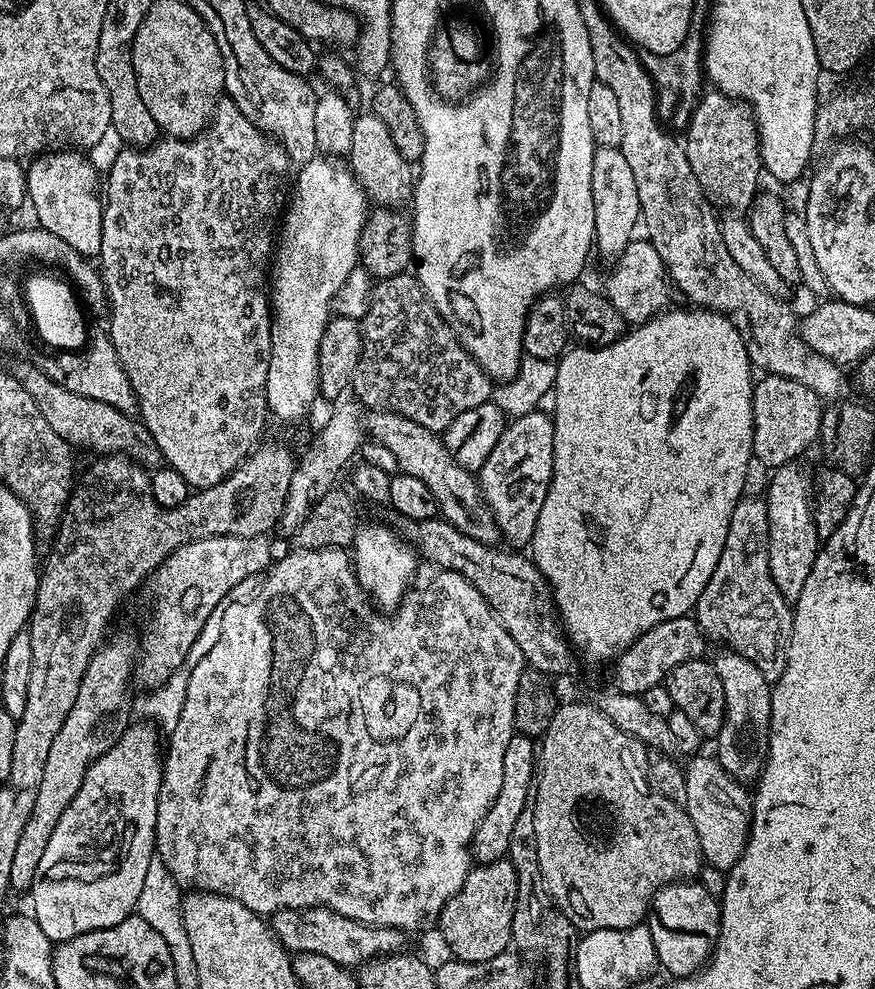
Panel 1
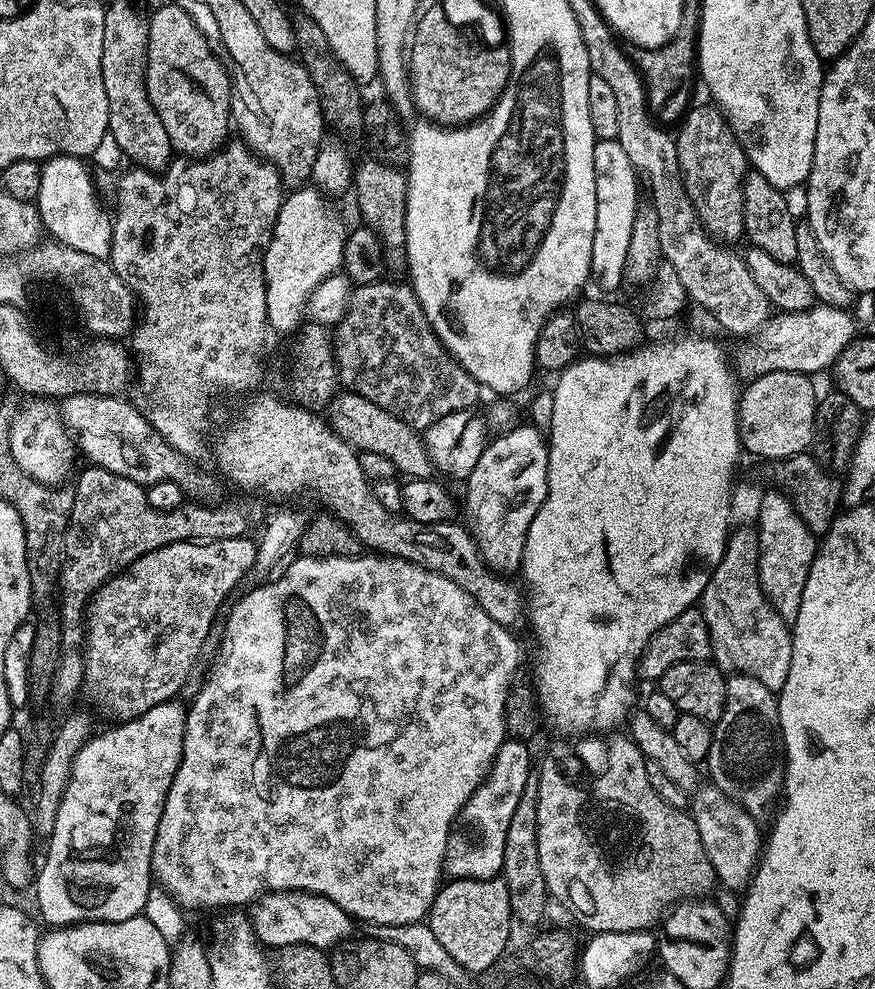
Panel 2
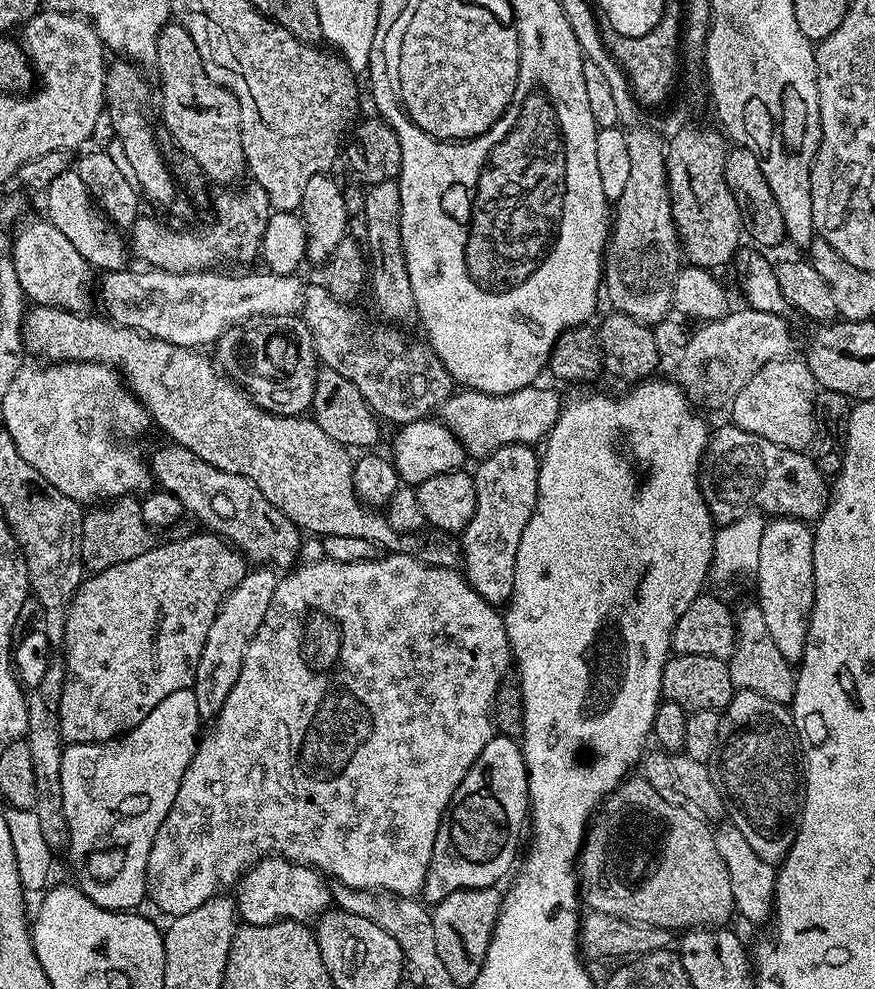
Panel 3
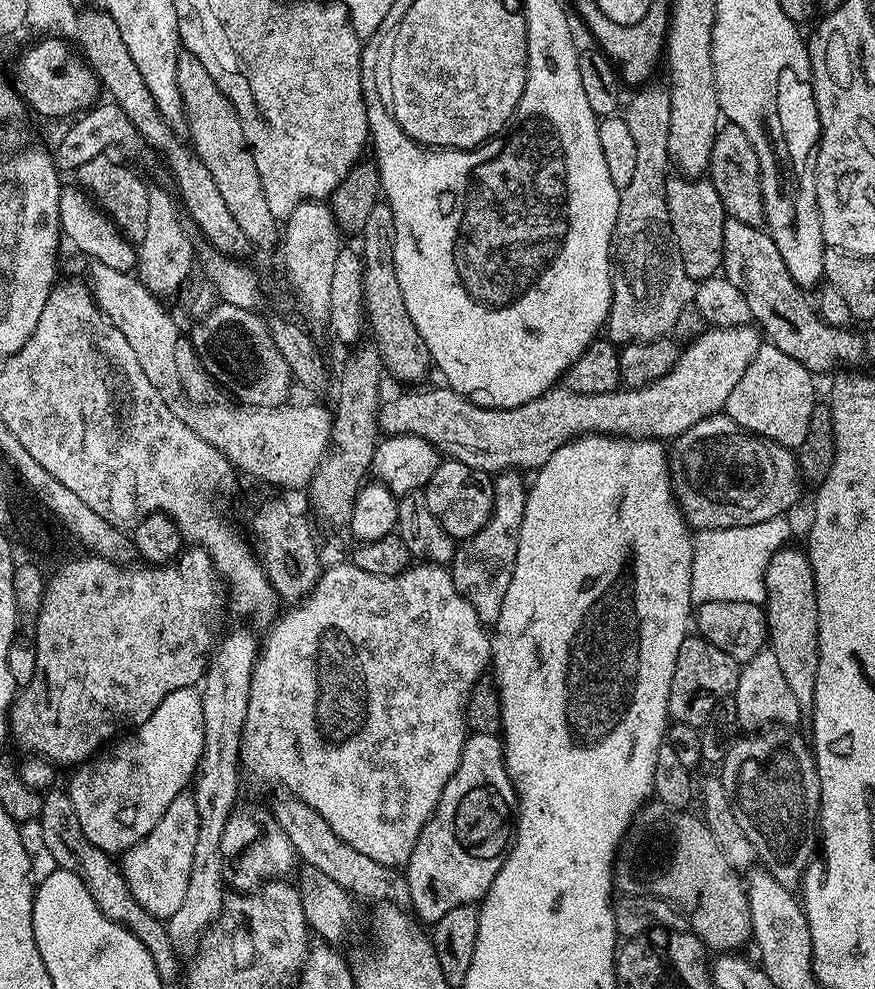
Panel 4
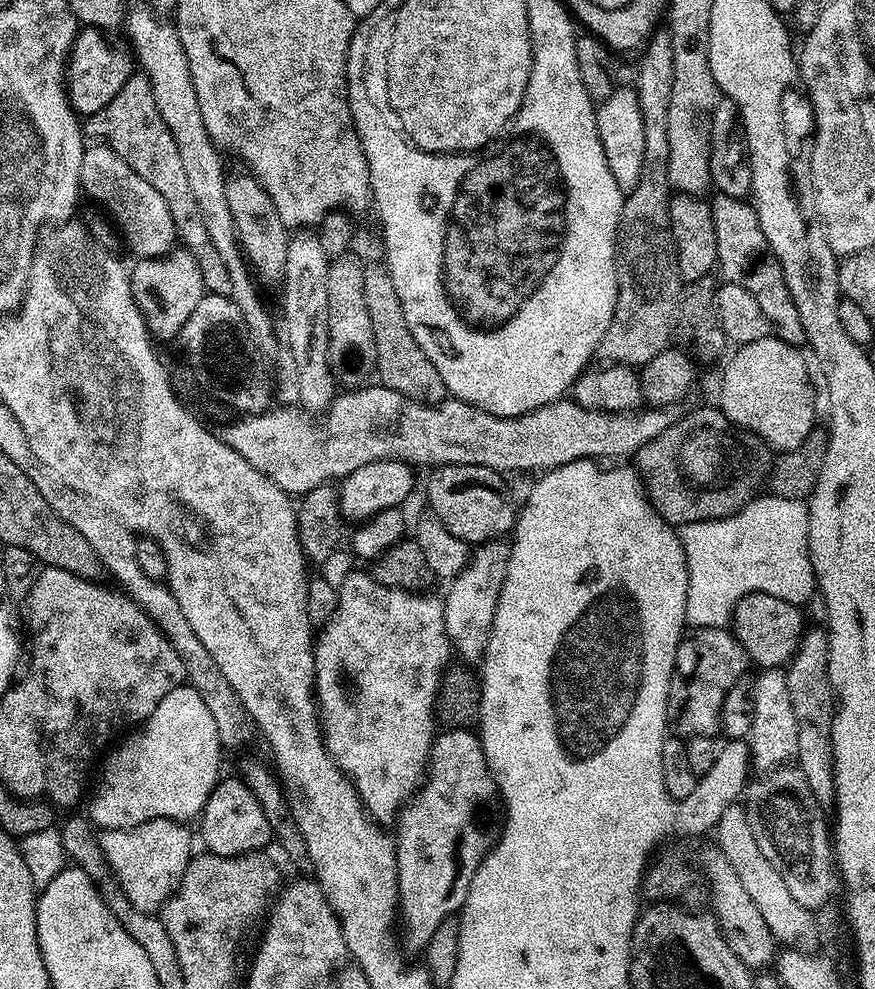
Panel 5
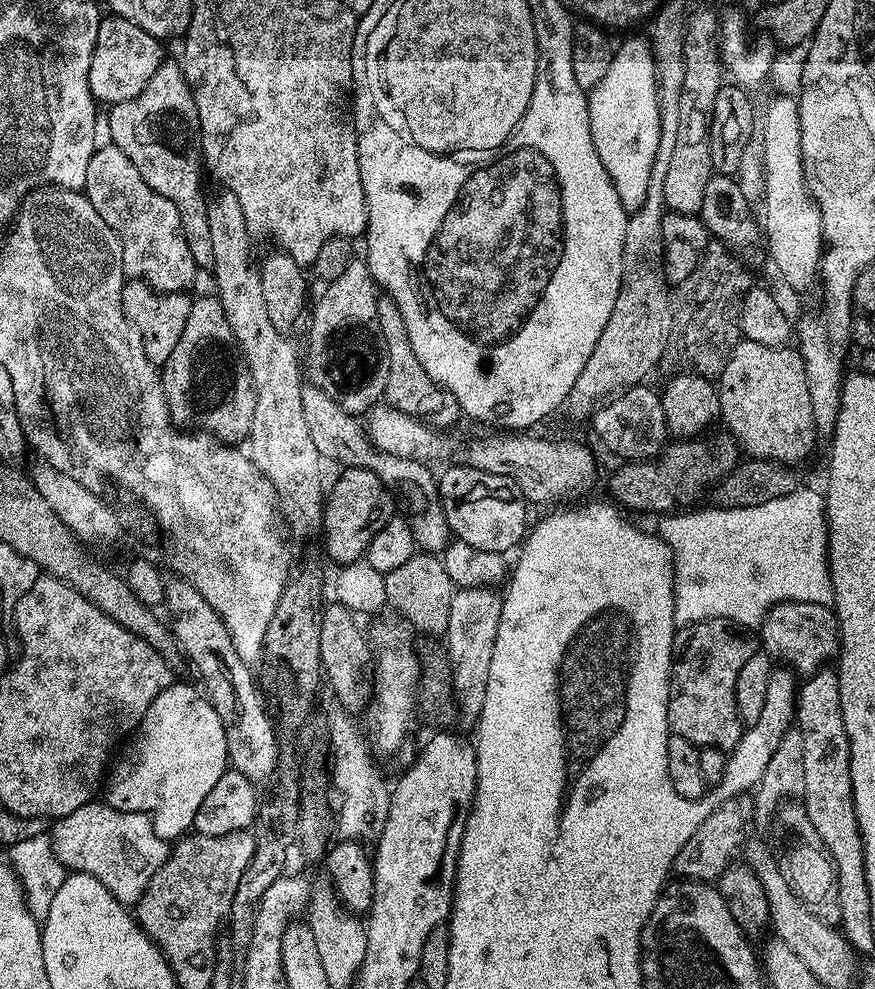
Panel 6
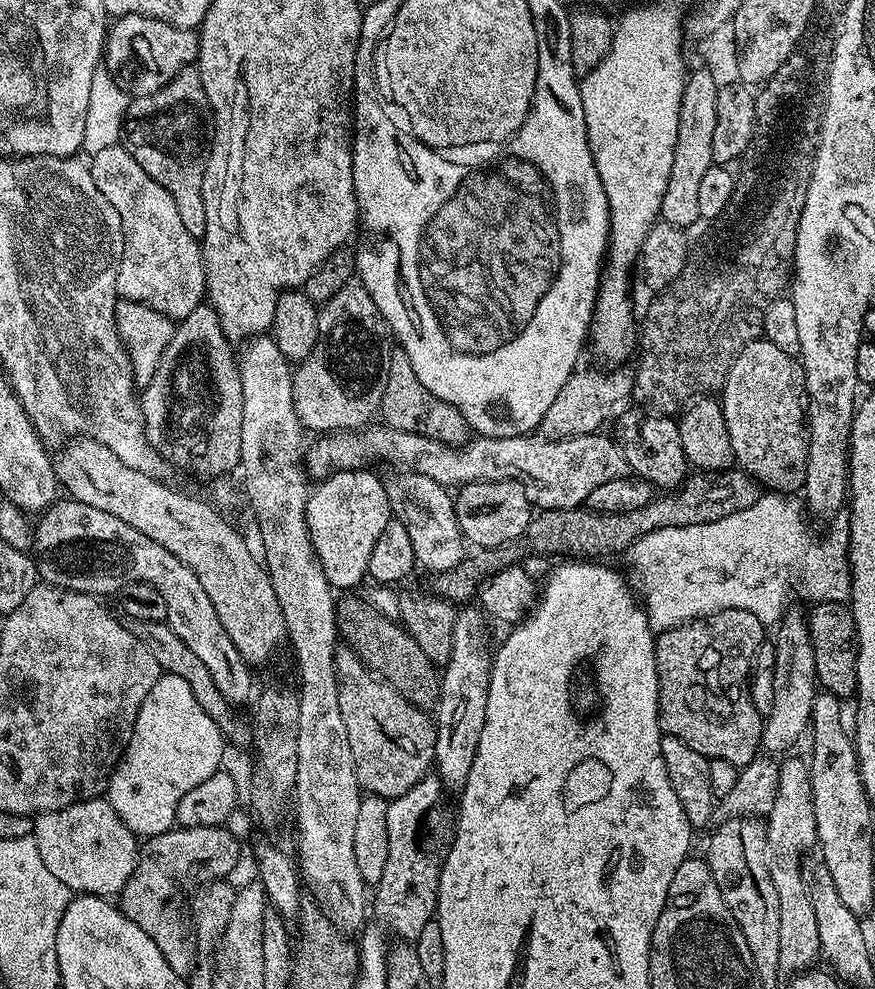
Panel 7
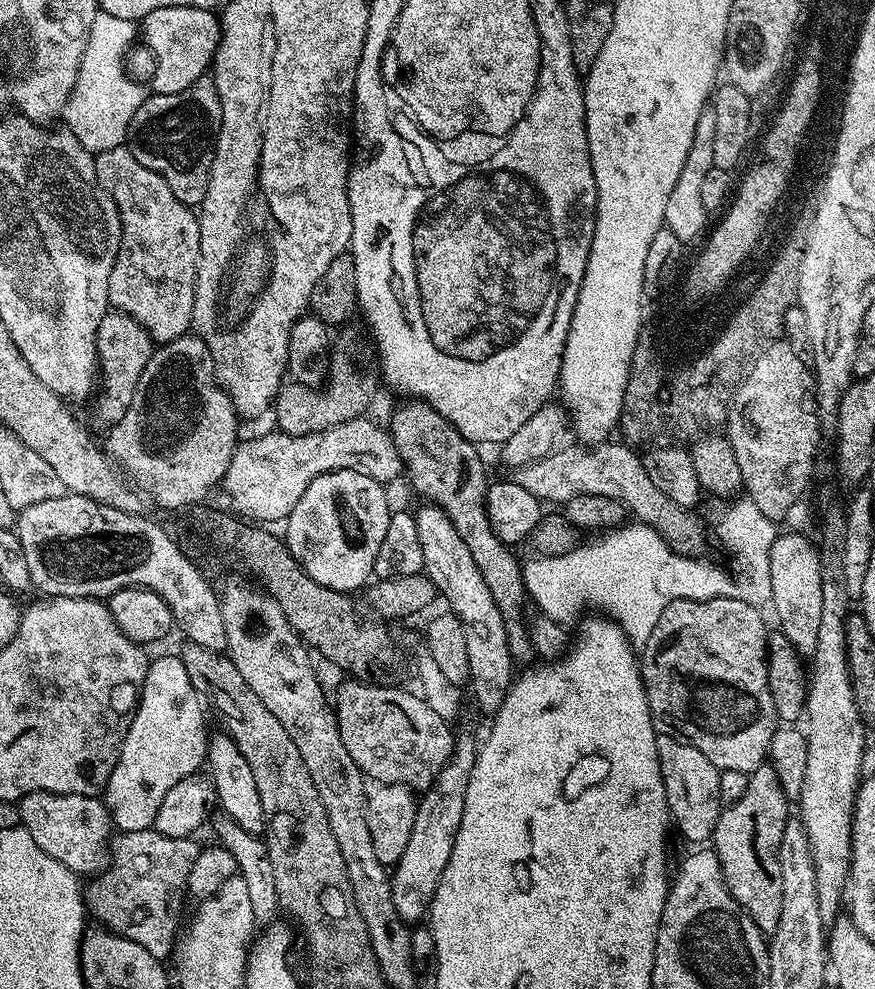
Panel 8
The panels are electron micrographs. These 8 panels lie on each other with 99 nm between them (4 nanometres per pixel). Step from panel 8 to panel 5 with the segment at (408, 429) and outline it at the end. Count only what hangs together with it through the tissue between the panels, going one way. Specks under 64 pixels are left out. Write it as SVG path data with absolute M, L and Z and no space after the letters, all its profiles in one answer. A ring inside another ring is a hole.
M372 248L366 252L366 256L364 262L366 310L370 310L370 322L374 326L375 375L379 383L406 398L416 400L419 404L441 404L449 395L448 387L446 382L442 382L442 374L438 374L438 366L434 366L434 362L426 358L422 346L414 342L410 326L406 326L406 314L402 310L398 290L394 290L394 278L390 278L388 265L381 259L381 249Z

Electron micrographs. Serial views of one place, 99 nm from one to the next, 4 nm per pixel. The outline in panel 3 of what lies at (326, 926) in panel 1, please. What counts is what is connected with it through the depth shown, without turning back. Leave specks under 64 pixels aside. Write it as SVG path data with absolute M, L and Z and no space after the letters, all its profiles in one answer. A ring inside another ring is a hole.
M275 854L266 856L256 861L235 885L234 899L239 919L244 924L256 926L279 920L315 921L320 913L329 911L334 900L333 889L328 889L327 883L329 881L321 873L307 864L295 864L293 860Z

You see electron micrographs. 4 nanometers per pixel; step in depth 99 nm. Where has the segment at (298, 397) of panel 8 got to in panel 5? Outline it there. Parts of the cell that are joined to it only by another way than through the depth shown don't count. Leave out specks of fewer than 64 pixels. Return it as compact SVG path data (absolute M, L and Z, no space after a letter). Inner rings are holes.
M350 250L341 256L331 257L328 265L328 281L326 282L326 294L330 294L330 306L328 307L328 361L332 367L332 374L336 378L337 385L348 390L365 387L373 379L376 371L374 326L370 322L370 310L366 310L364 262L365 257L361 253L359 256L356 250Z

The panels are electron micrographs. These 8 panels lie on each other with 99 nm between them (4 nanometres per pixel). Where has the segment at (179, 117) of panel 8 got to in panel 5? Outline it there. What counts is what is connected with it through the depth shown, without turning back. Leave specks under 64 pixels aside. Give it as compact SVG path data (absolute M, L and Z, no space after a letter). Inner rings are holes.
M133 74L109 104L83 121L82 131L85 137L96 135L97 141L106 142L124 159L130 170L146 178L146 182L150 182L150 186L154 186L154 190L166 198L166 206L170 206L170 218L174 218L177 241L198 262L205 289L219 296L229 295L232 290L230 274L226 274L226 266L222 266L222 258L218 258L218 250L214 250L214 242L210 242L206 222L202 222L202 210L190 190L190 182L186 182L186 170L178 154L178 142L174 142L174 134L170 134L166 122L162 122L162 114L158 114L147 76Z

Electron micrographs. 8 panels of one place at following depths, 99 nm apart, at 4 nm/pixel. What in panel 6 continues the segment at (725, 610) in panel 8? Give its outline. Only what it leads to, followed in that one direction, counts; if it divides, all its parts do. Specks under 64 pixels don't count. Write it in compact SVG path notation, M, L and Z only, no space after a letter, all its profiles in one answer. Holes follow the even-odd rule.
M704 620L701 624L681 627L676 633L672 680L668 695L668 727L671 735L686 738L697 748L722 748L731 750L738 746L746 725L740 721L738 706L734 698L734 682L738 670L758 650L755 635L735 625L731 620Z

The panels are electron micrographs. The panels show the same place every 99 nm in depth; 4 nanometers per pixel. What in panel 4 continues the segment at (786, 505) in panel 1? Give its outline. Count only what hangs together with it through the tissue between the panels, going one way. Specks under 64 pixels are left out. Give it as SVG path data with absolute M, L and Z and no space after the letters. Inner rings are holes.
M793 546L779 548L766 566L766 611L770 651L782 666L782 675L790 686L798 706L811 709L814 698L814 682L818 678L818 598L816 576L808 561L807 551L800 552Z

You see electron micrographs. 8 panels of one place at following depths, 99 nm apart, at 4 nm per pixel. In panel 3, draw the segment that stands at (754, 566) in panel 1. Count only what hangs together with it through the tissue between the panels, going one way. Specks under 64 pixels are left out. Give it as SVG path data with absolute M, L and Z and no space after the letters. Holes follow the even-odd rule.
M755 603L748 604L741 612L735 613L736 618L736 649L732 659L727 661L732 679L732 687L736 690L762 694L771 700L777 700L779 704L791 705L796 689L796 672L793 665L786 658L782 658L778 645L774 643L774 638L770 638L770 629L766 626L766 618L762 618L762 610Z

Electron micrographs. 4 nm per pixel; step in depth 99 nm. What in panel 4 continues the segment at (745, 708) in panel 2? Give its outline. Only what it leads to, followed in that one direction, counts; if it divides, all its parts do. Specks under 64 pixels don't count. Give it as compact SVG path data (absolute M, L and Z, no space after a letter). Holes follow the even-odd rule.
M764 726L753 736L741 735L730 746L726 758L719 765L718 775L726 794L734 806L738 826L750 838L759 863L782 886L796 890L801 887L804 872L818 852L818 825L820 822L820 779L816 758L809 741L796 733L792 726Z

